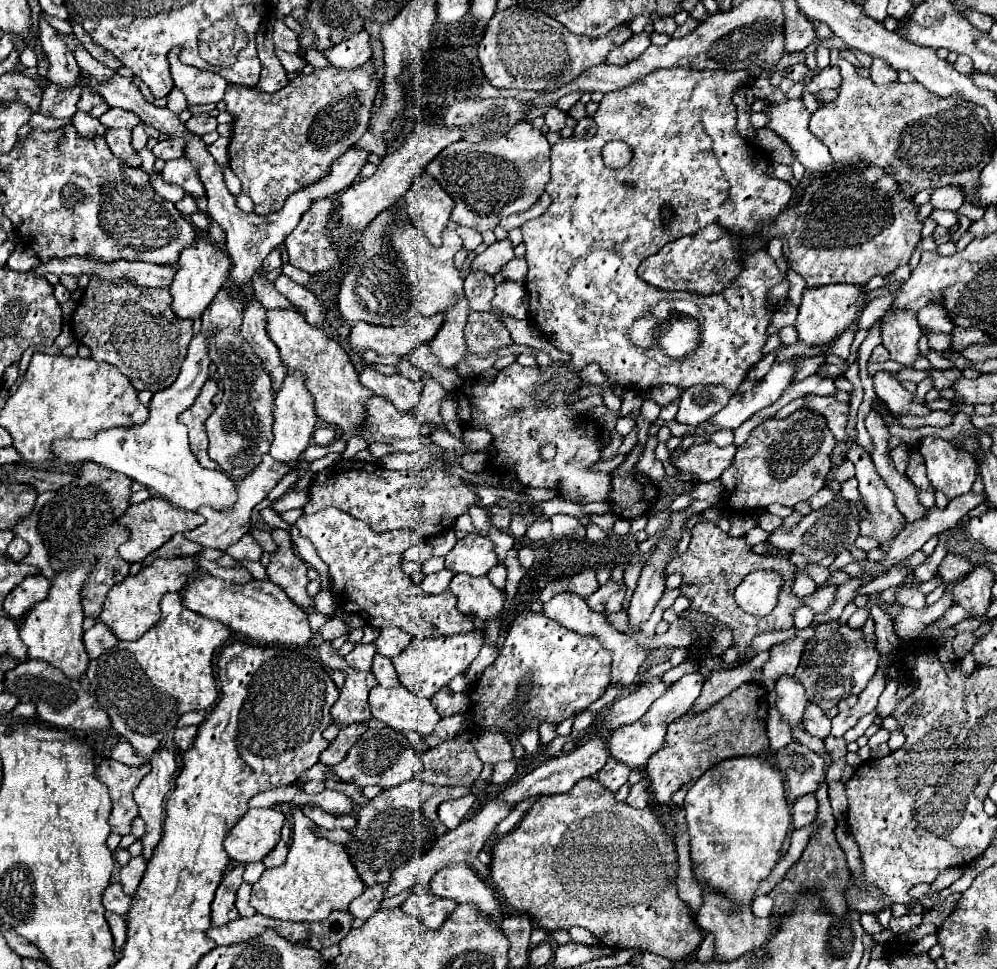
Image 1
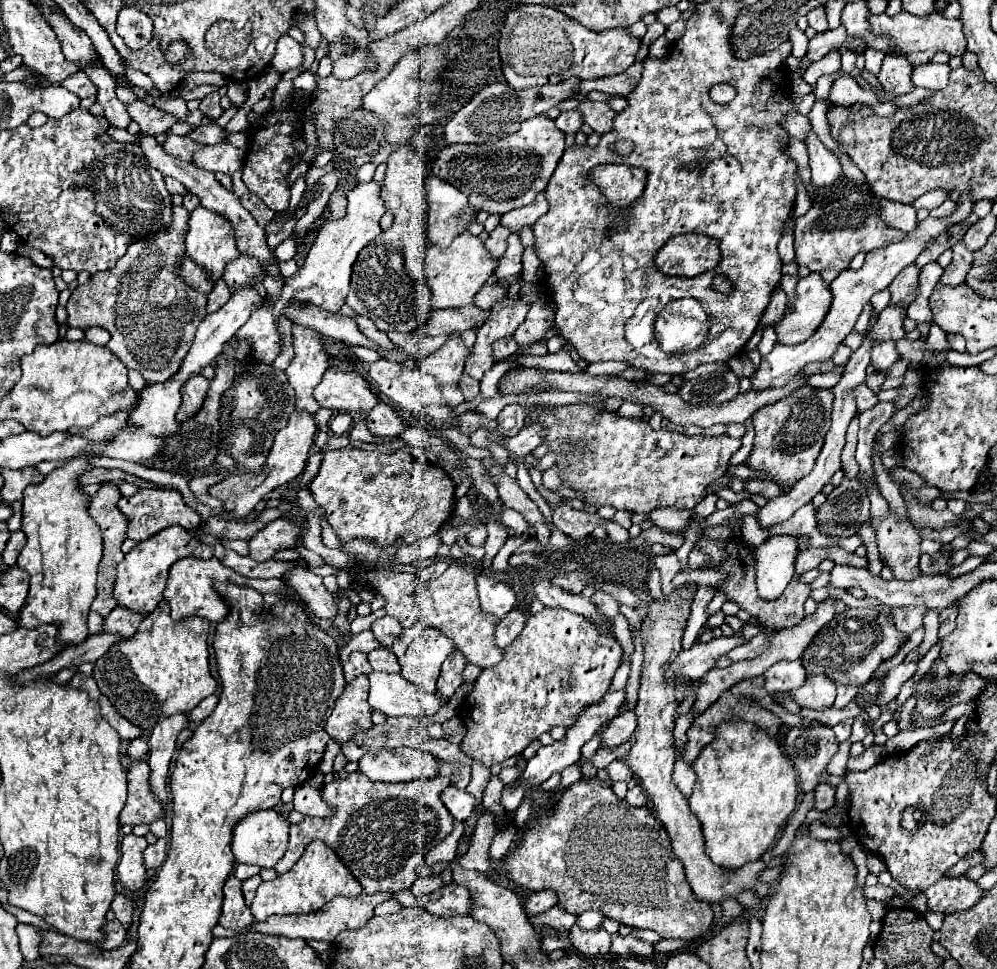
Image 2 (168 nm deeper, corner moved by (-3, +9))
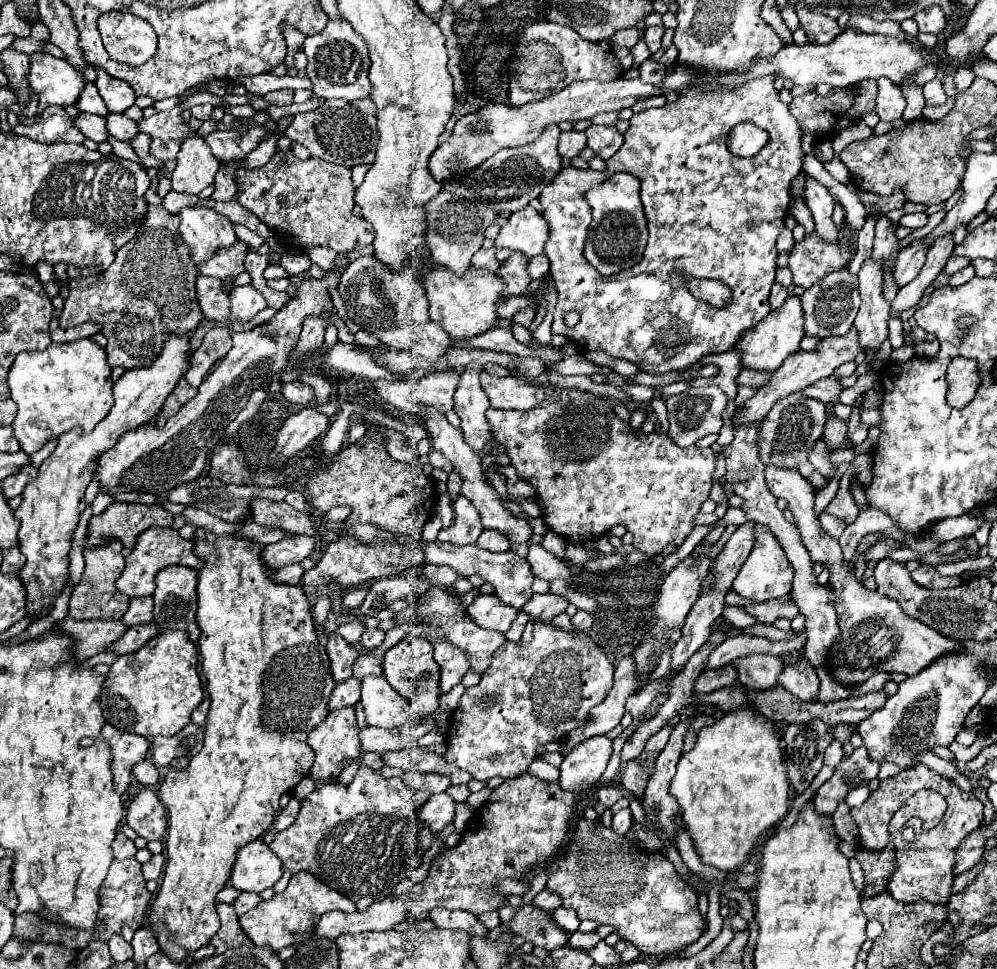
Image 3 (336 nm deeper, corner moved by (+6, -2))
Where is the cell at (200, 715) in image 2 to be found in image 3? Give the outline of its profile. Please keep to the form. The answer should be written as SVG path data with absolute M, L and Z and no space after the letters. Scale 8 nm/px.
M206 697L200 707L192 713L192 723L196 723L198 727L204 727L204 721L206 721L206 713L208 713L208 707L210 707L210 697Z

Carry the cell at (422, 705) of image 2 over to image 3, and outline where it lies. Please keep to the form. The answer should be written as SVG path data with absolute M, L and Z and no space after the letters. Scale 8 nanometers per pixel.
M384 677L362 679L362 707L368 725L376 727L400 727L404 723L416 723L418 715L410 709L406 697L390 687Z

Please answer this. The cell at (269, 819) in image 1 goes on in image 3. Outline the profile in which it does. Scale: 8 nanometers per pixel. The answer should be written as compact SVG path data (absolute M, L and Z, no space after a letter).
M262 837L240 847L232 867L230 885L240 891L264 891L272 887L282 875L282 863L270 851Z

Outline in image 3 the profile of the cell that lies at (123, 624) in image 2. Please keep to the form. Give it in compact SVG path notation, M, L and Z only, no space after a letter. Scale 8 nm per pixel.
M152 597L130 599L130 607L124 613L122 623L128 625L128 627L130 625L150 625L150 621L152 621L152 607L154 607Z

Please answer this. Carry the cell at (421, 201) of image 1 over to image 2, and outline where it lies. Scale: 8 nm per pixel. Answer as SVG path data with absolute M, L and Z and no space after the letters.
M437 176L425 178L427 190L427 238L431 244L447 248L455 236L467 232L479 210L471 208L467 196Z

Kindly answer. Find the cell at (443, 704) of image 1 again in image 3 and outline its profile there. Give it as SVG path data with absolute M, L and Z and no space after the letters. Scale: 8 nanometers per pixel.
M446 641L434 643L434 659L440 665L440 693L448 693L454 685L458 685L470 669L466 655Z

